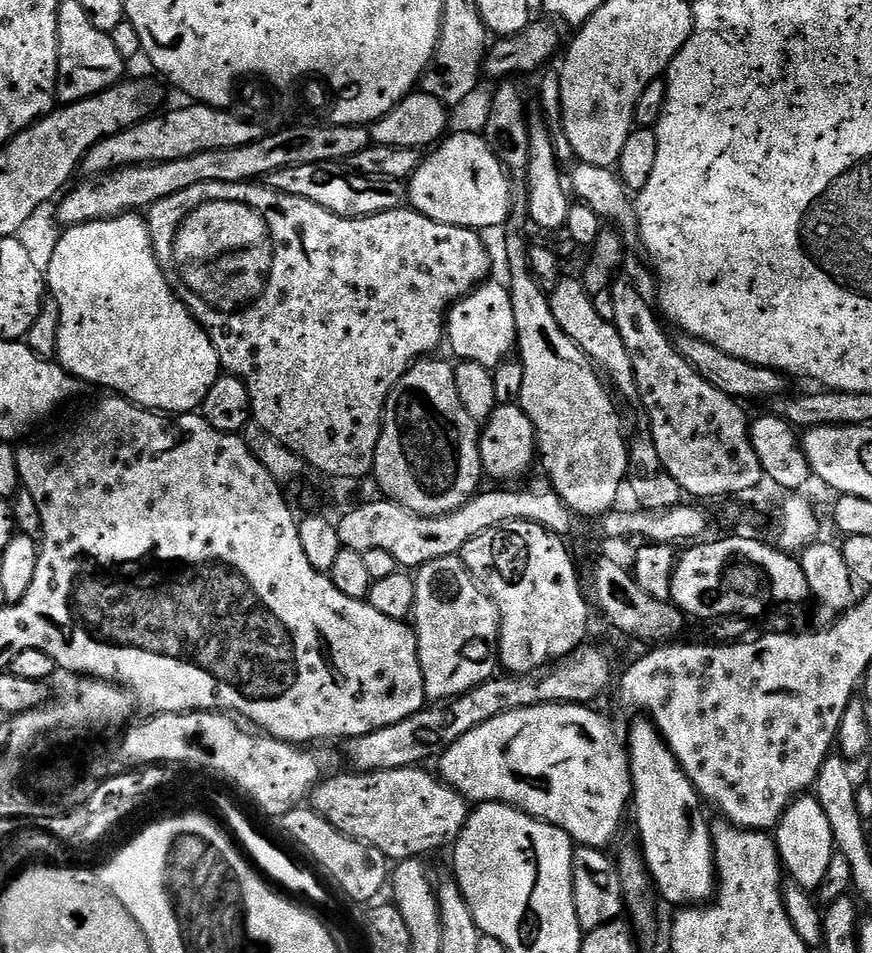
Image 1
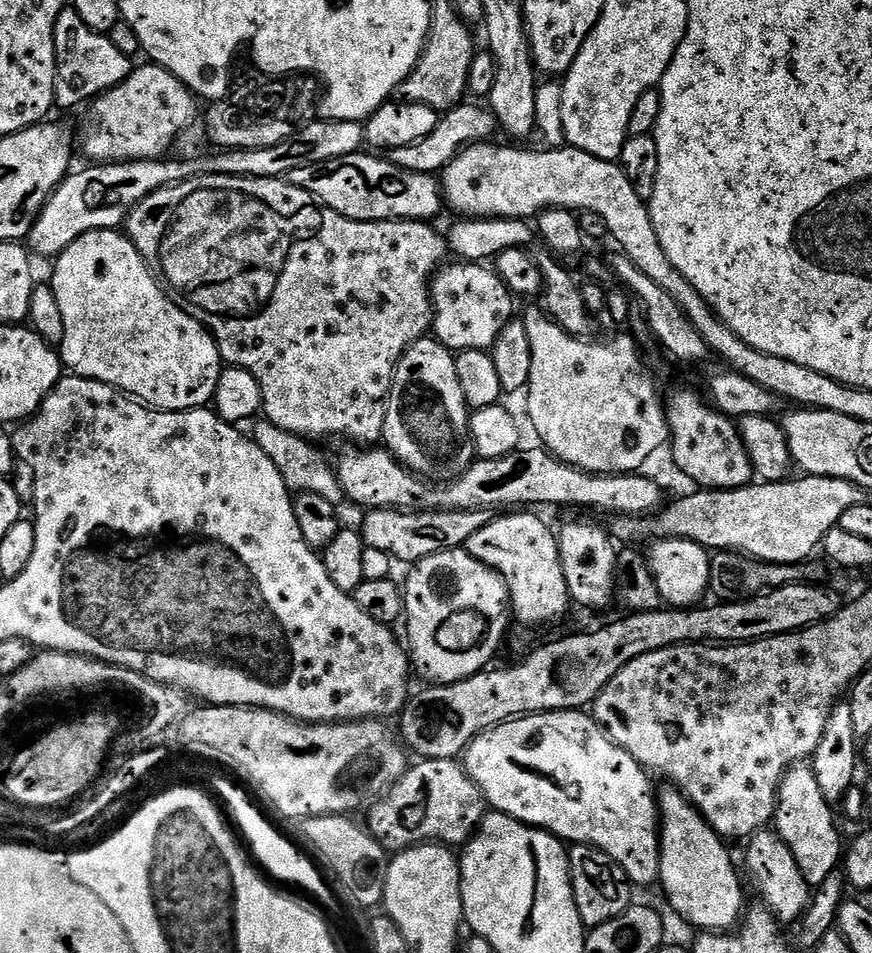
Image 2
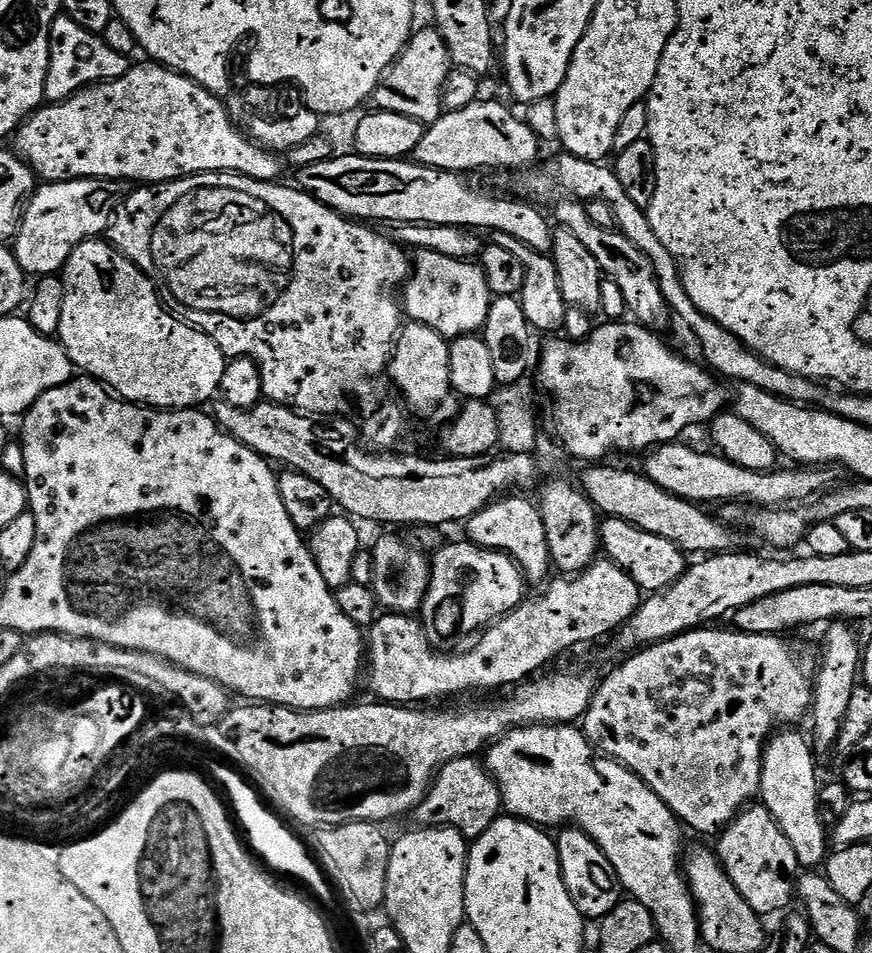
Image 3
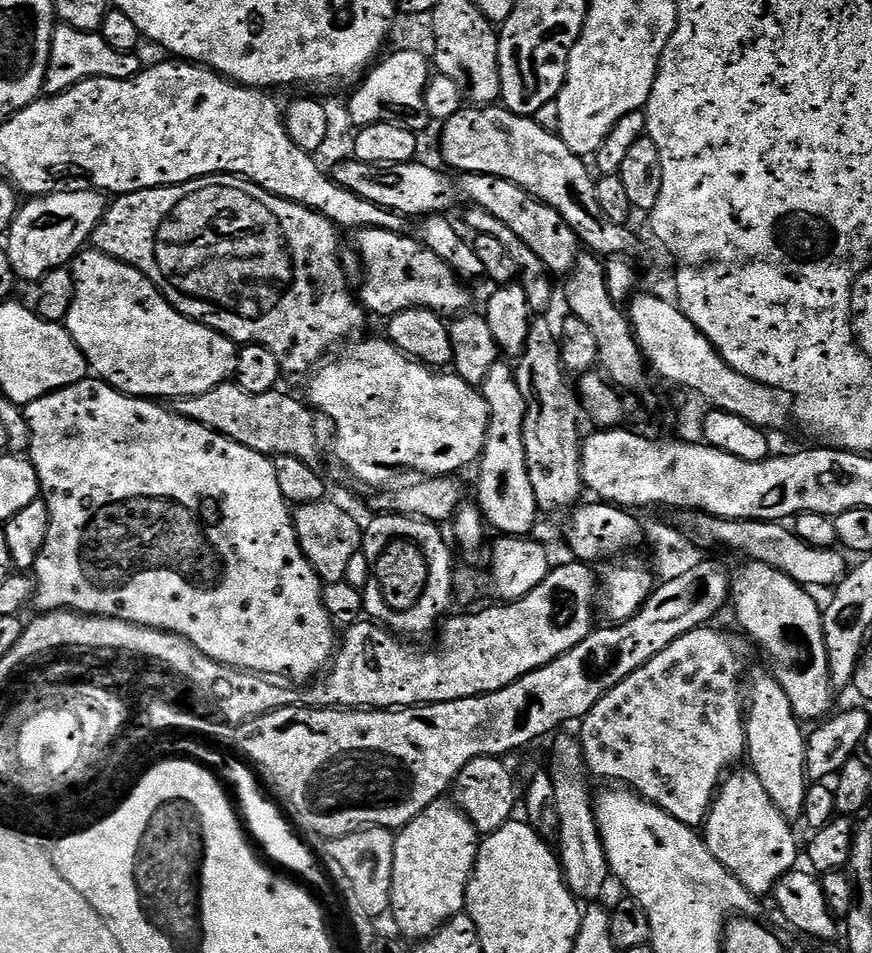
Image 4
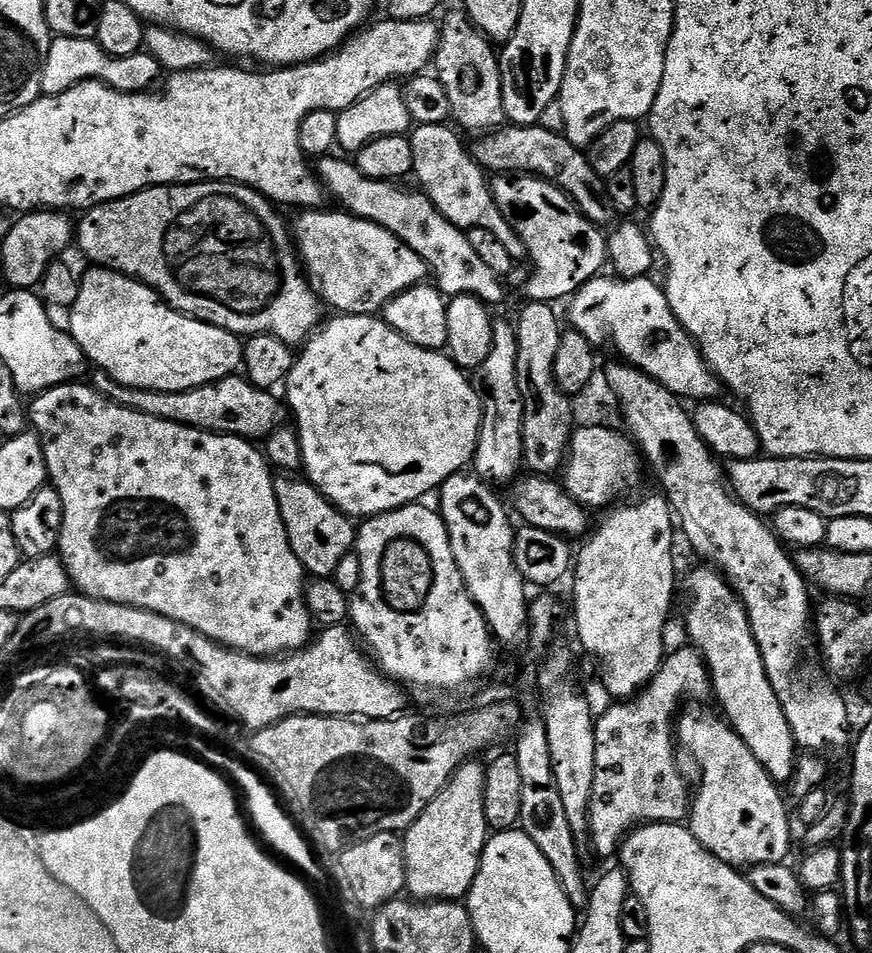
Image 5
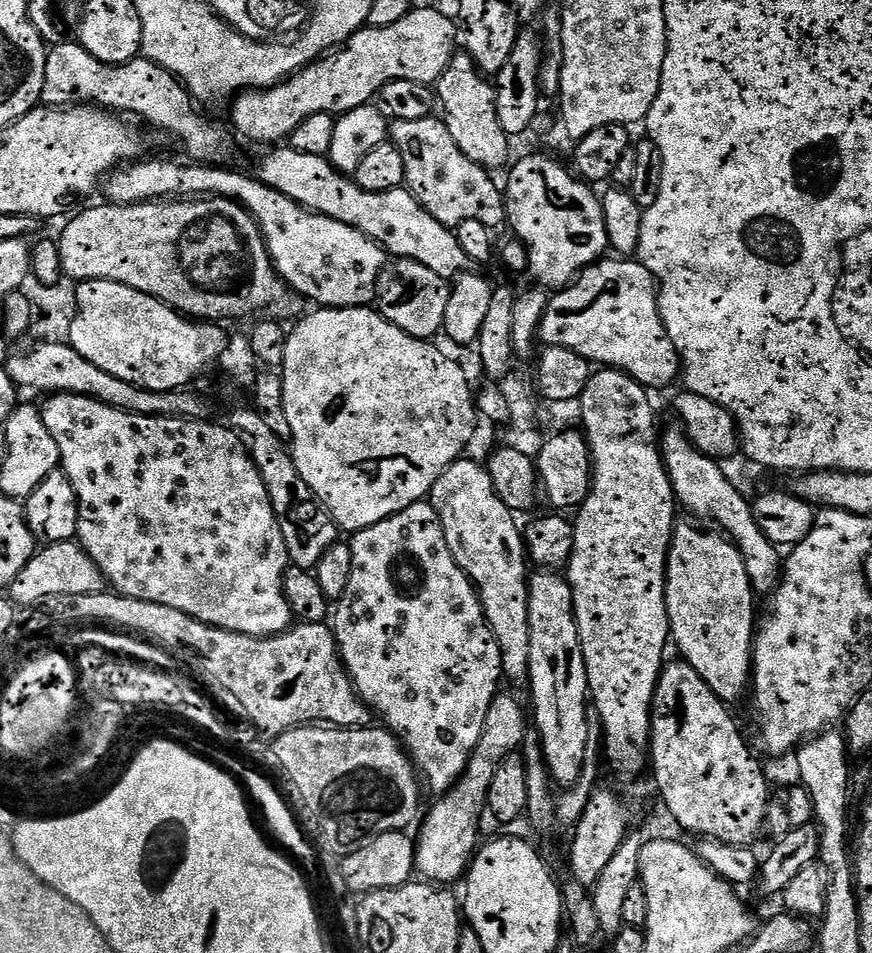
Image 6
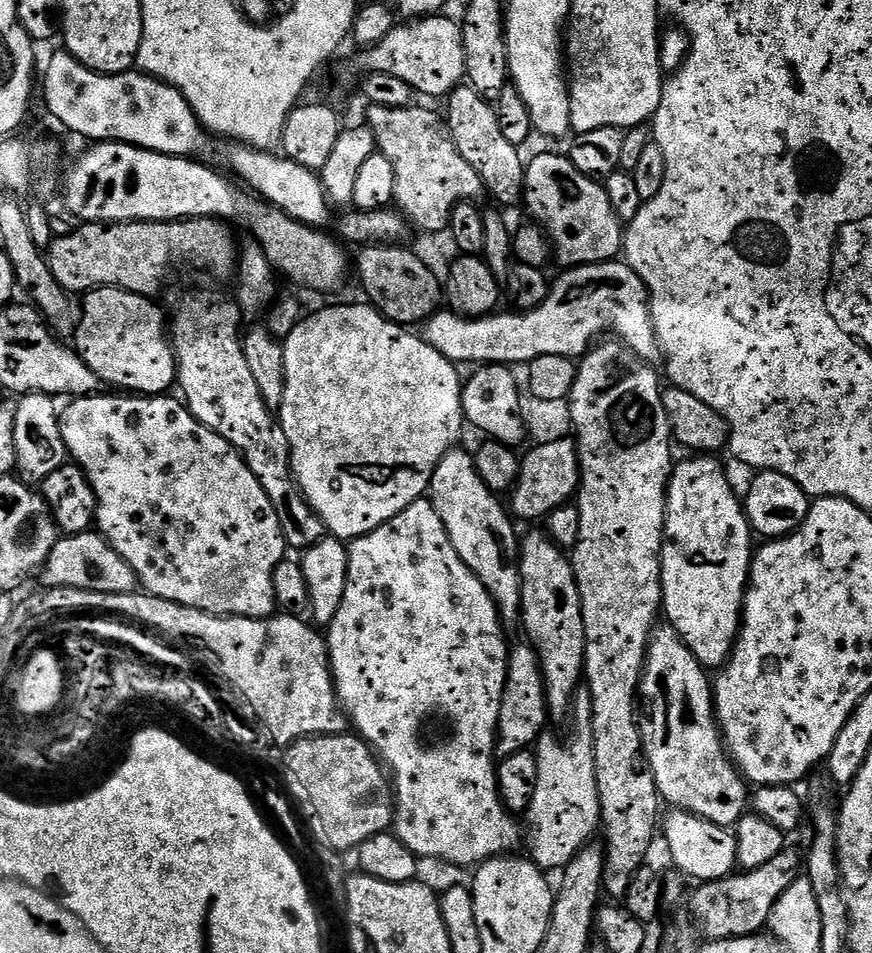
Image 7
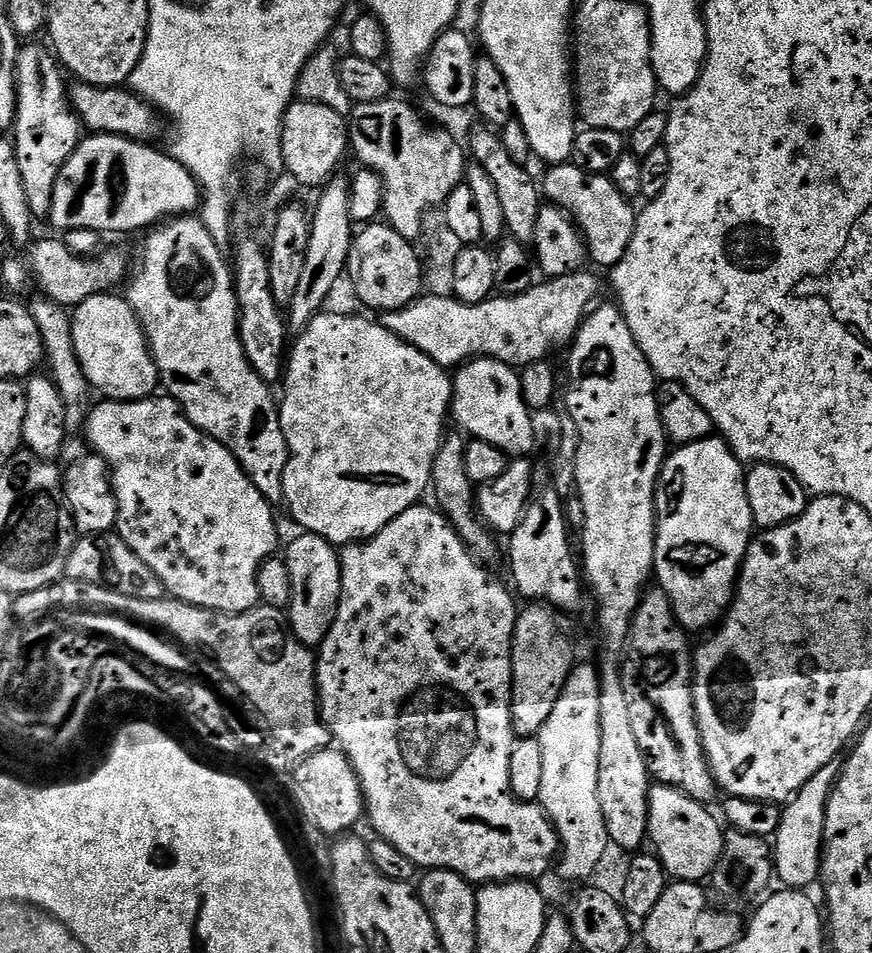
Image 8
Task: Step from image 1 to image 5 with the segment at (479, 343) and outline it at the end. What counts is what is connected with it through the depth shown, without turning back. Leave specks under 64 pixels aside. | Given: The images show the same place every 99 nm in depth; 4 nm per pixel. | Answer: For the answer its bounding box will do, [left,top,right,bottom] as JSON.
[294,210,429,316]

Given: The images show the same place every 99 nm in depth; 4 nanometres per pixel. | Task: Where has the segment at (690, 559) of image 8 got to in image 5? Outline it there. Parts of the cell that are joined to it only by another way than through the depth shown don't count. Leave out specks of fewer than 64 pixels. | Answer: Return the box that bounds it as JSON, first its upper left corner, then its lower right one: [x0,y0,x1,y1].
[682,566,798,781]

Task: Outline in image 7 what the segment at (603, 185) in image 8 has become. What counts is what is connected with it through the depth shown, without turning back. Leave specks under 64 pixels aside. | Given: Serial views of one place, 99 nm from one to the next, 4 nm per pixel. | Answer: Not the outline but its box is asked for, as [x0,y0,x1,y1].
[524,152,625,266]

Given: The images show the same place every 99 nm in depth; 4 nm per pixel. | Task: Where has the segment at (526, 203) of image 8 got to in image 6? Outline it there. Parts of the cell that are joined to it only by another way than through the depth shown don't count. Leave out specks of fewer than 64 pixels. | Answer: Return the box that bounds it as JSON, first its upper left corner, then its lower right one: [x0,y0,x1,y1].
[434,50,510,170]

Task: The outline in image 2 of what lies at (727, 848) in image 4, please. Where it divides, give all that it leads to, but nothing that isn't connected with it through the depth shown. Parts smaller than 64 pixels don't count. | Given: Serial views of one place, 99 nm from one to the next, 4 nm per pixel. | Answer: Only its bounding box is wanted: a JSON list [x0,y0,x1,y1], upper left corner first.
[743,830,813,925]

